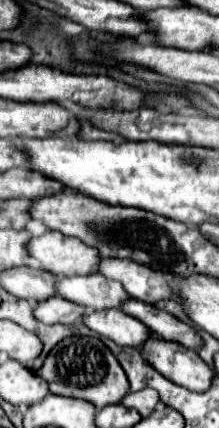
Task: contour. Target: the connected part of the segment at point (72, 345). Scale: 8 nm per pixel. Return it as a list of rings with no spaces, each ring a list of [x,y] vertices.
[[[72,336],[62,340],[48,354],[38,374],[50,384],[52,394],[88,400],[98,410],[108,404],[122,402],[122,398],[130,392],[130,384],[120,362],[112,356],[112,352],[102,344],[100,338],[90,338],[90,336]]]

